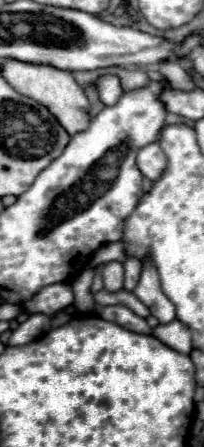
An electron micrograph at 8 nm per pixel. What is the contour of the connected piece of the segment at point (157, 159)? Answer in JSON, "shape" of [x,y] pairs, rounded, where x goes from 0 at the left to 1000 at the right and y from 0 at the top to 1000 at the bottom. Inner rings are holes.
{"shape":[[[765,318],[686,331],[676,349],[667,349],[667,362],[676,362],[686,385],[745,407],[775,403],[775,394],[794,389],[794,376],[814,376],[814,349],[794,349],[794,336]]]}

